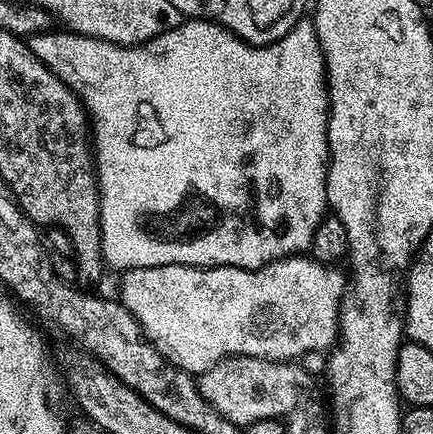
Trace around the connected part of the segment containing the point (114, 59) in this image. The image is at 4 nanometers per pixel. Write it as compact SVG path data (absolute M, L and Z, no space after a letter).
M303 18L284 38L271 44L255 46L246 44L221 24L212 20L183 19L172 30L160 34L143 44L121 48L95 36L79 36L69 30L51 30L39 36L29 37L32 54L60 78L82 102L92 129L94 170L98 174L98 201L100 202L100 234L102 235L102 259L117 270L187 264L197 268L262 268L271 260L283 260L285 256L302 254L312 242L316 226L327 215L325 187L314 188L314 164L325 165L330 151L324 142L314 144L314 128L325 129L327 109L324 107L324 69L322 47L314 29L314 21Z

